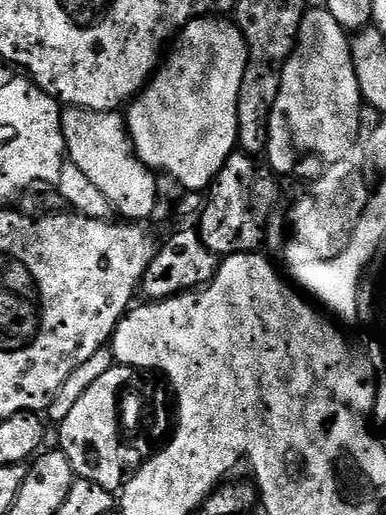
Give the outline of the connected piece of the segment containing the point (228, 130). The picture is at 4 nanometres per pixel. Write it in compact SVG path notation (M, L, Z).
M207 16L194 18L182 27L173 43L175 54L157 67L156 73L129 103L124 114L126 128L130 131L130 143L134 145L141 162L155 172L176 176L186 192L205 191L222 171L231 154L235 153L240 142L238 105L246 67L250 65L250 47L238 25L226 21L230 20L222 16Z

